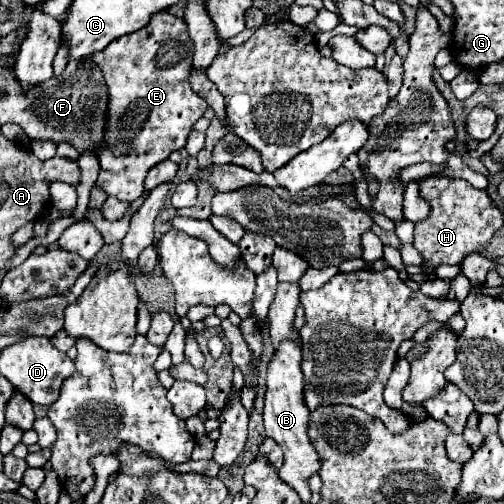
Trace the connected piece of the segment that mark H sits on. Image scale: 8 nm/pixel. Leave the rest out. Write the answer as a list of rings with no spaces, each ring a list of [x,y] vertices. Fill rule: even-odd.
[[[427,178],[421,182],[421,196],[431,204],[429,218],[415,224],[413,246],[425,258],[425,270],[433,272],[441,264],[461,264],[467,254],[479,252],[503,226],[503,212],[491,202],[485,190],[473,188],[463,180]]]

